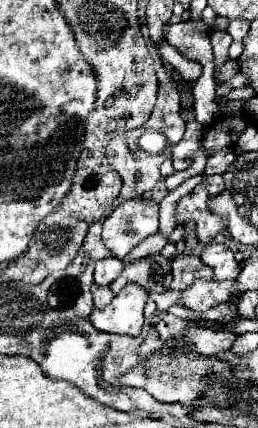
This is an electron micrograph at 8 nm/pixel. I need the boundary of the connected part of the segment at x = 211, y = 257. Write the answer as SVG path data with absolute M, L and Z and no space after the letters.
M221 243L207 245L201 253L201 261L213 269L217 281L237 279L237 275L241 273L241 265L235 261L233 251Z

